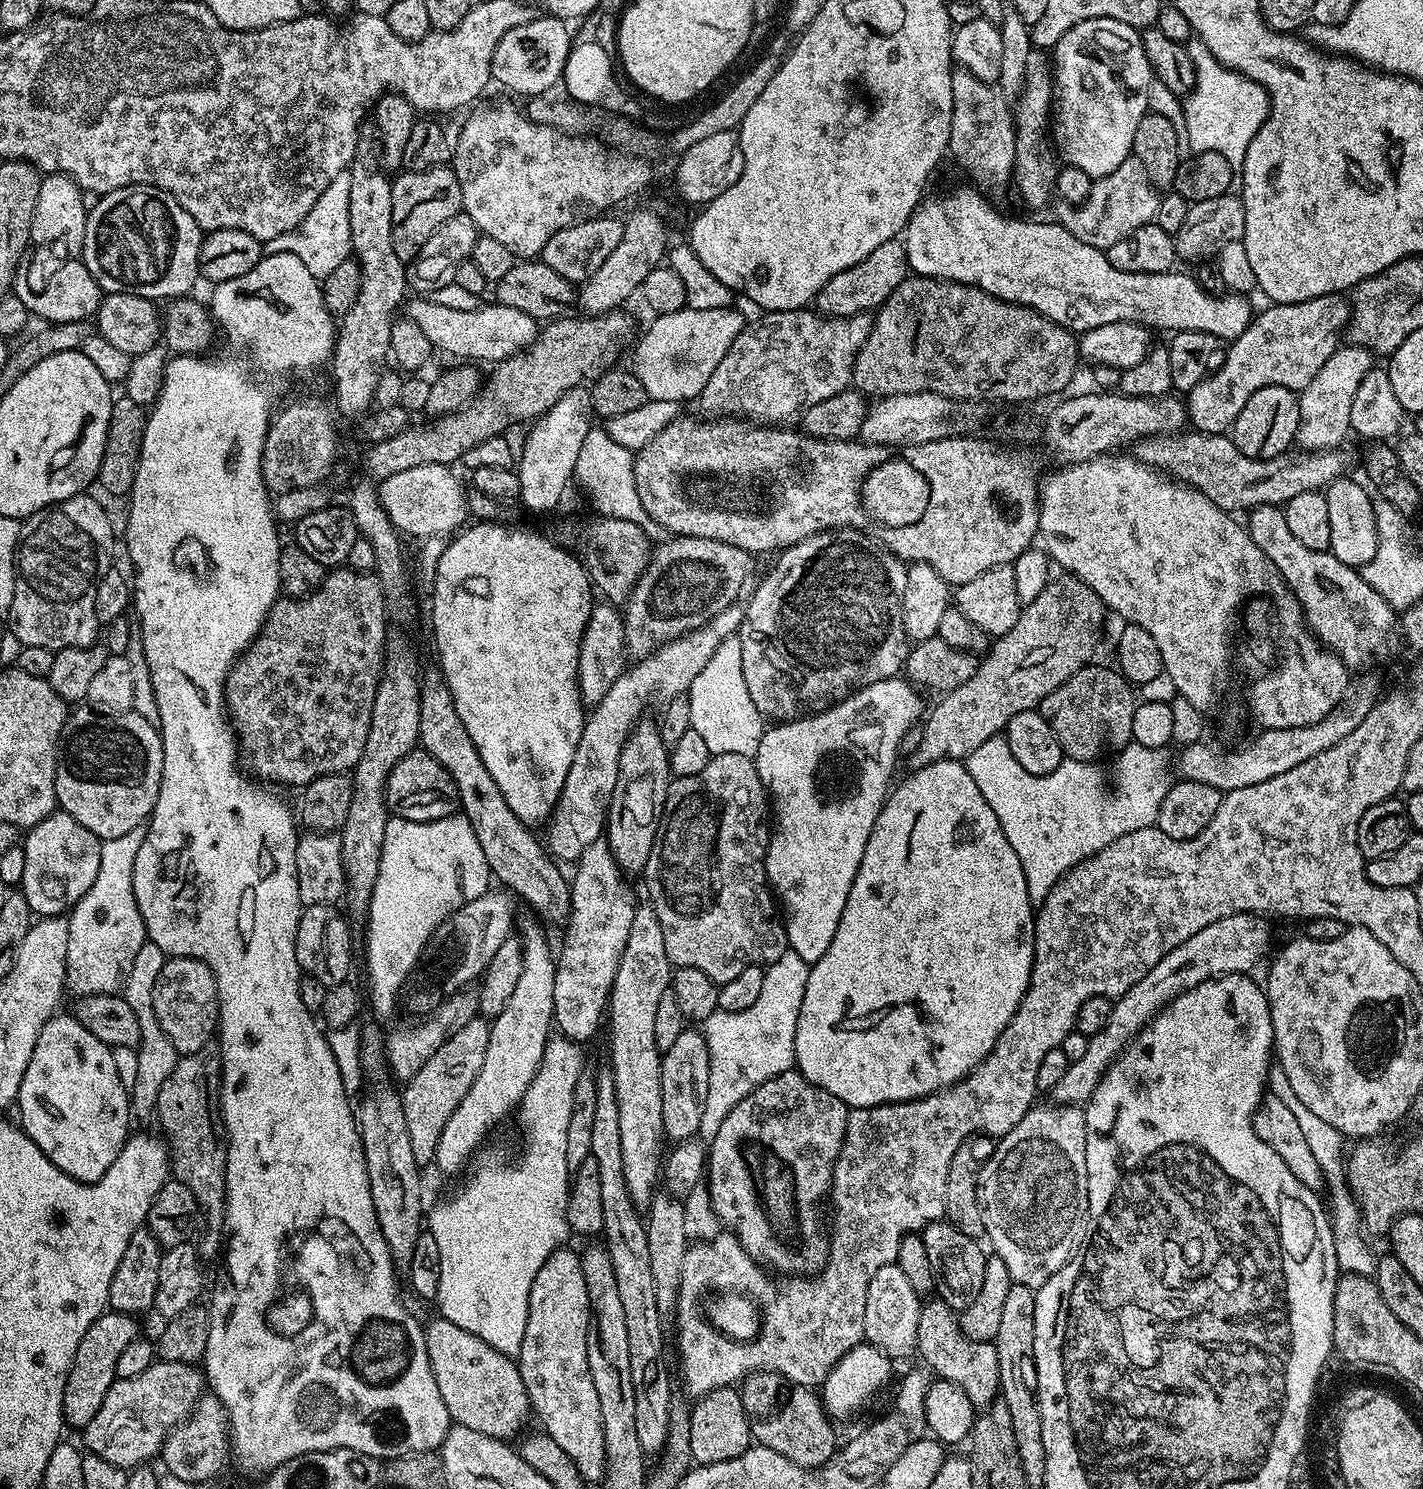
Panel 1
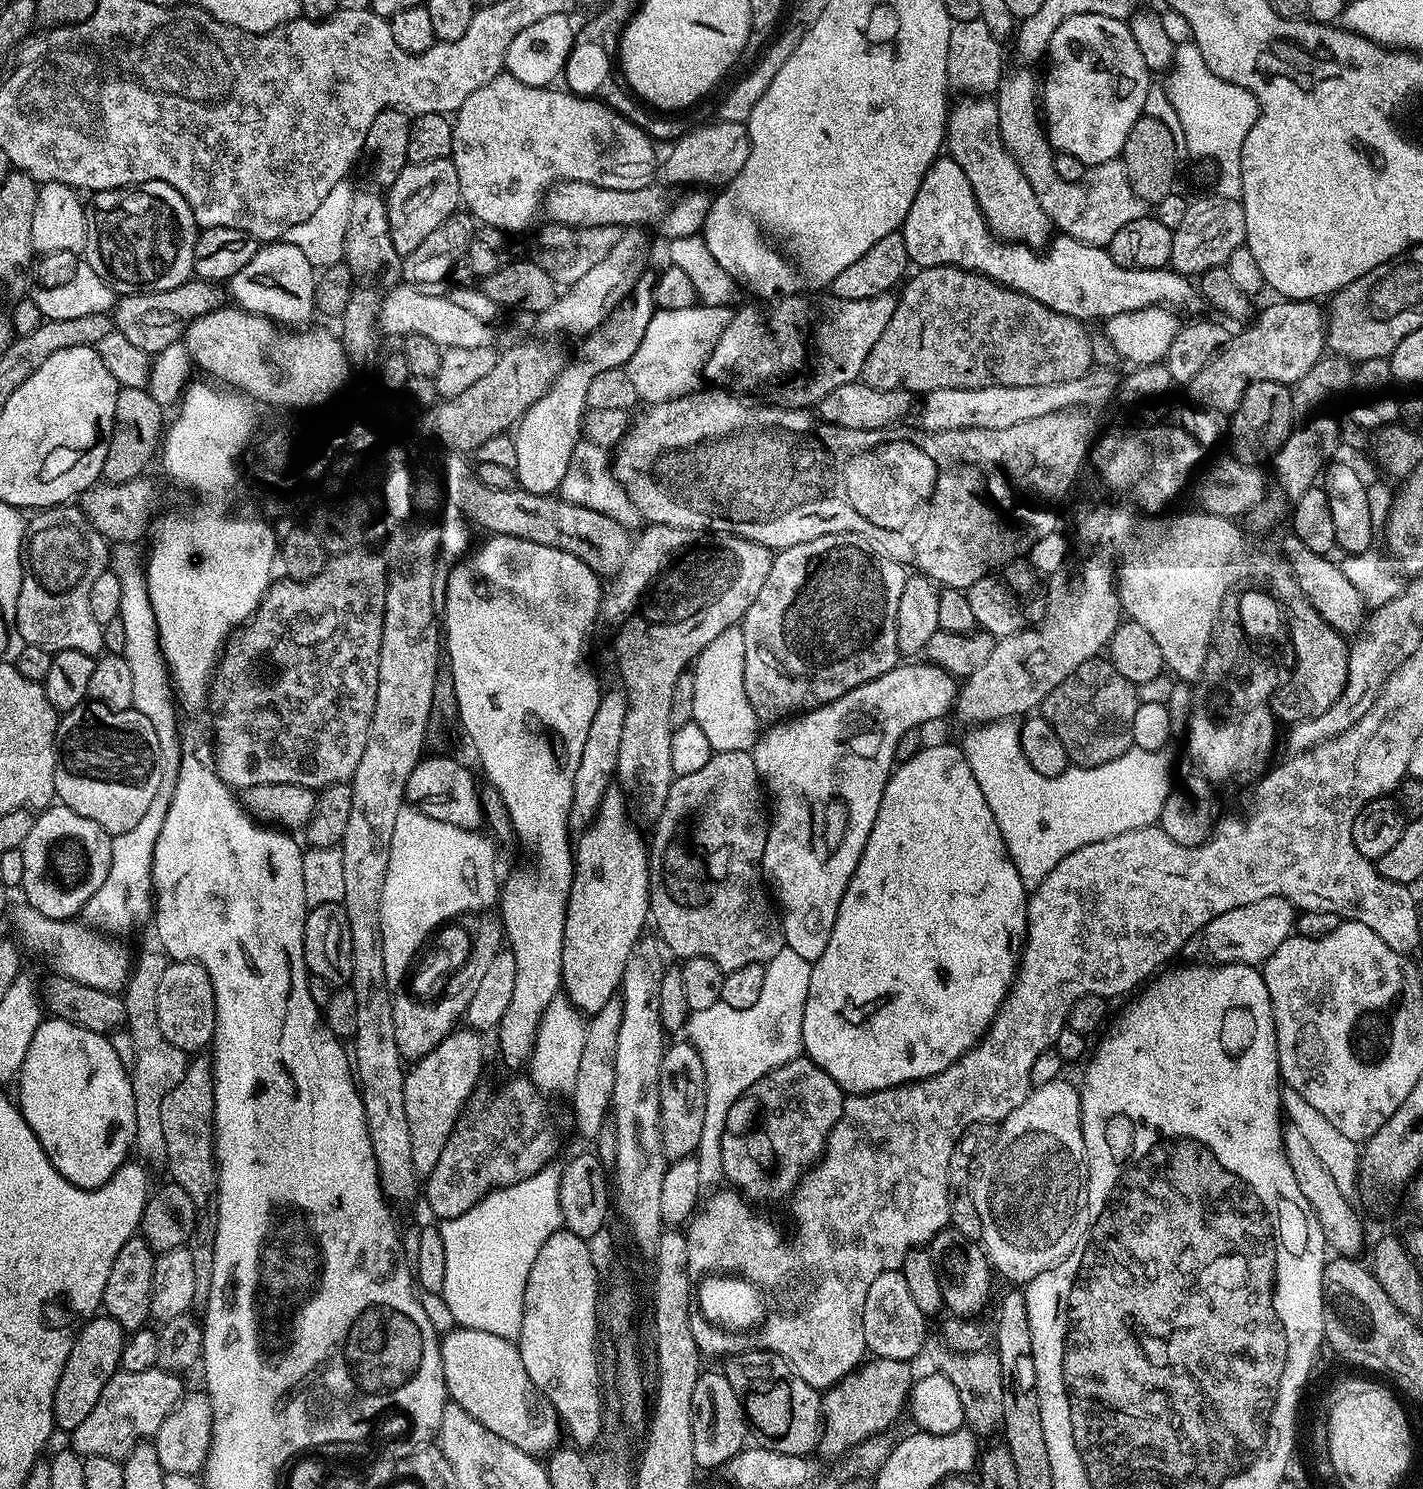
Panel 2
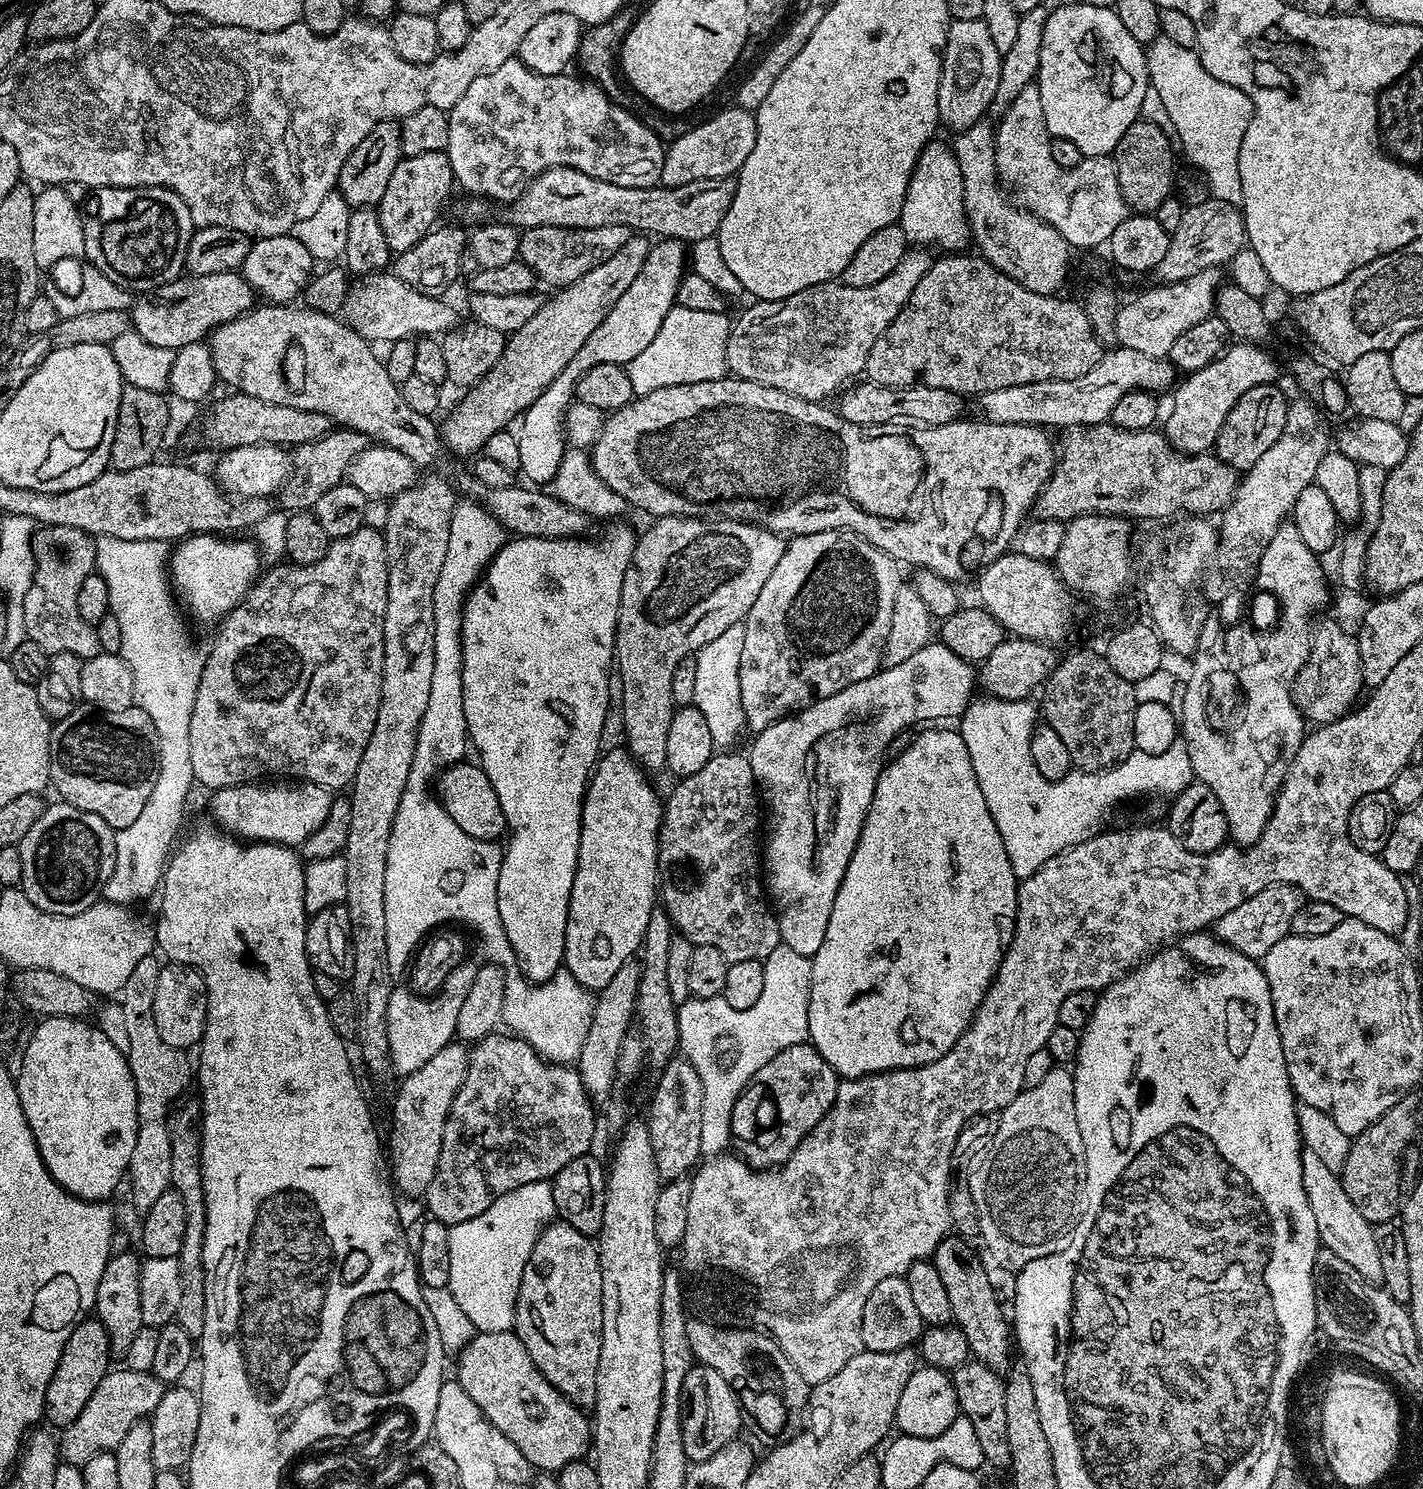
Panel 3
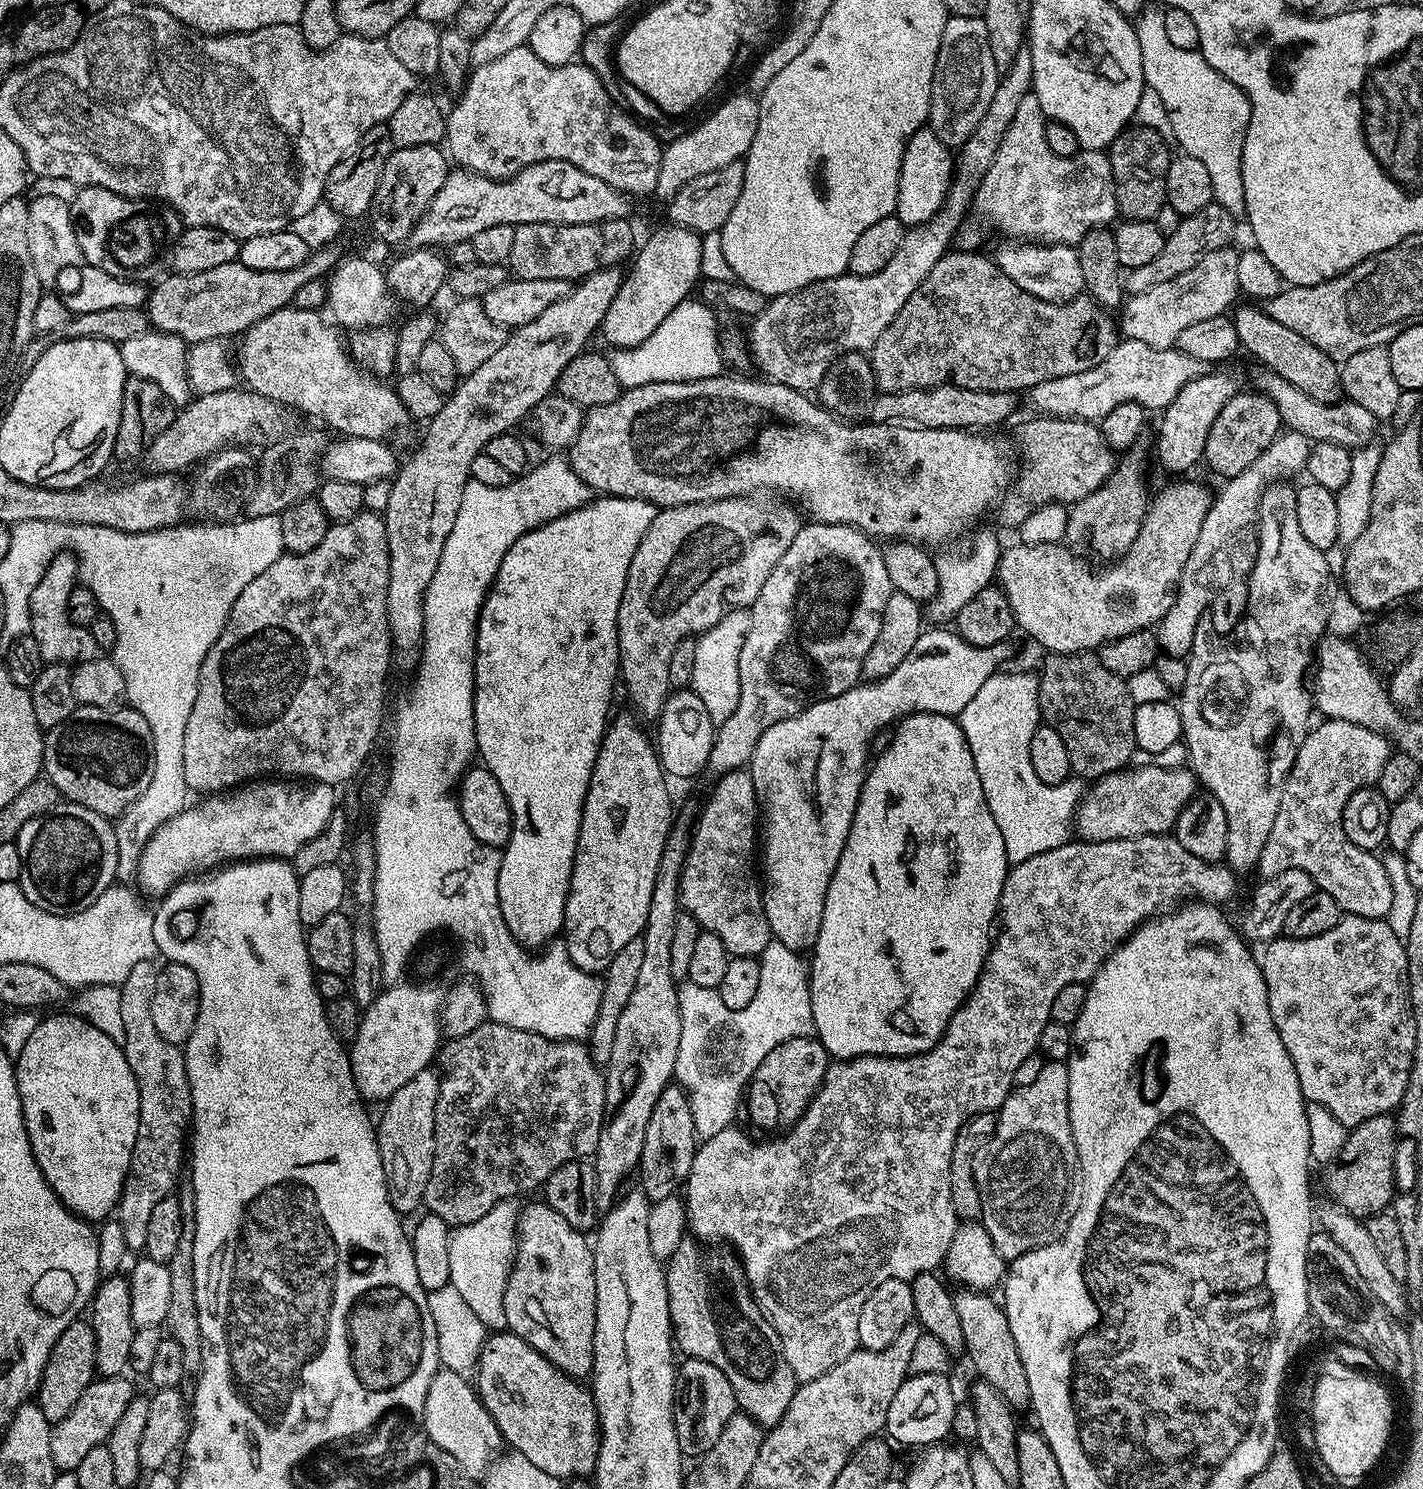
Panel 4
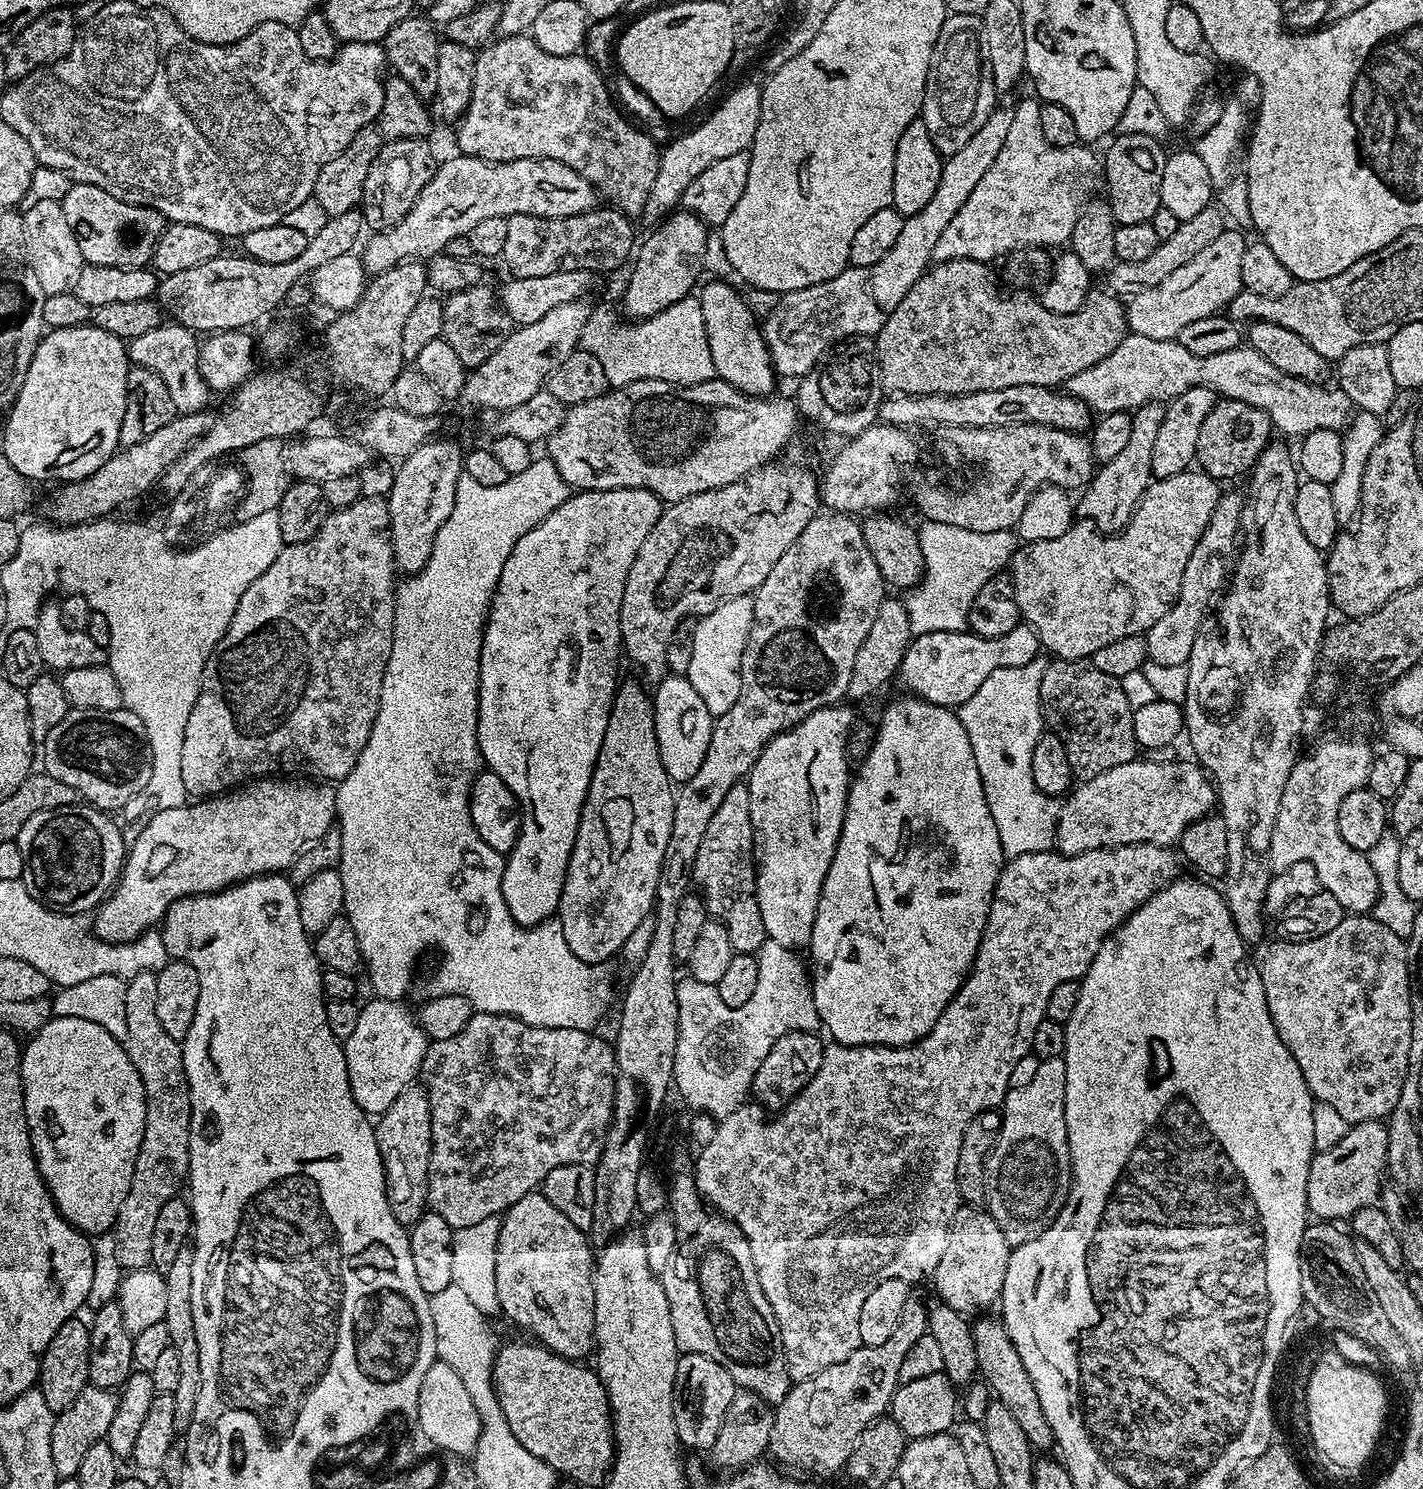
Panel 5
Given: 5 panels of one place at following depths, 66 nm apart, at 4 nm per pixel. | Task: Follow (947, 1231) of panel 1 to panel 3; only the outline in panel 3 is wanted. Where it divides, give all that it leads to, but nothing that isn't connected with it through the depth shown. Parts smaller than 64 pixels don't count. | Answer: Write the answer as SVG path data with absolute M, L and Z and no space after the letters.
M949 1234L930 1259L942 1277L942 1283L946 1285L954 1324L965 1334L971 1355L981 1364L990 1366L990 1370L1004 1374L1013 1367L1014 1328L1009 1317L1008 1320L1004 1317L1004 1308L996 1297L996 1288L987 1270L980 1265L975 1250L968 1244L971 1243L965 1237Z

